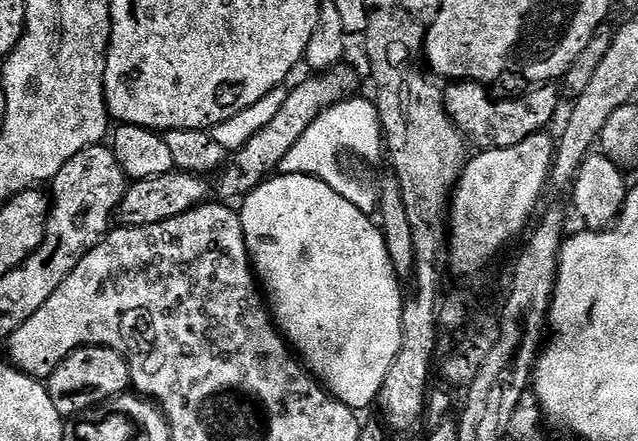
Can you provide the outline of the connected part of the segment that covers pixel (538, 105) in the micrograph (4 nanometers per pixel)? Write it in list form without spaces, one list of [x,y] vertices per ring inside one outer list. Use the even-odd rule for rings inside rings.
[[[454,82],[444,92],[447,114],[455,128],[467,141],[475,140],[479,149],[507,148],[532,138],[538,132],[546,132],[558,112],[558,92],[554,86],[538,86],[527,96],[518,96],[515,100],[490,100],[485,87],[473,82]]]

